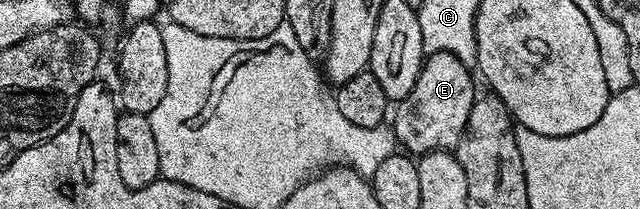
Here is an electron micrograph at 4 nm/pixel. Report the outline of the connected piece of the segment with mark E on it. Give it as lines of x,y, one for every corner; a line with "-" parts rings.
430,53
426,56
415,87
411,87
404,99
396,102
391,113
391,128
398,146
406,154
456,150
475,100
473,77
469,73
472,73
470,66
464,65
450,53

